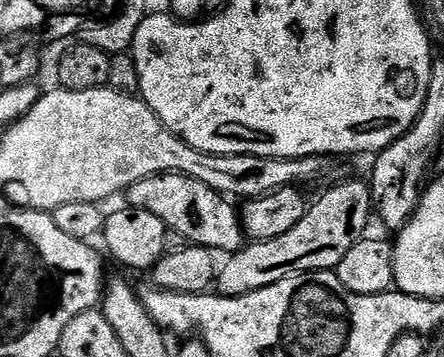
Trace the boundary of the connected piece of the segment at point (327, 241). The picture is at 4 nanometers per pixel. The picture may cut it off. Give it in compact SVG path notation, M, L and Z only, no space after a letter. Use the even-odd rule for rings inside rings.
M344 180L336 184L317 204L309 207L308 213L286 234L269 240L245 243L243 248L231 253L228 260L219 265L215 291L222 296L245 296L254 290L274 286L287 276L303 272L326 272L335 270L338 262L346 258L350 246L365 239L368 219L373 219L374 201L372 189L360 180Z

